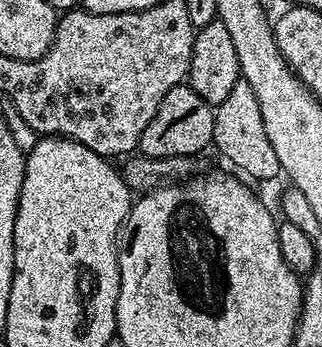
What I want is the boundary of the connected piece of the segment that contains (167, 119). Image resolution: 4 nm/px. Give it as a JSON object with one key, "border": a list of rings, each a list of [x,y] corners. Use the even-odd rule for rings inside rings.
{"border":[[[181,84],[170,88],[154,112],[154,120],[146,124],[146,132],[140,137],[139,153],[145,158],[192,158],[212,146],[215,109],[194,92],[194,88]]]}

